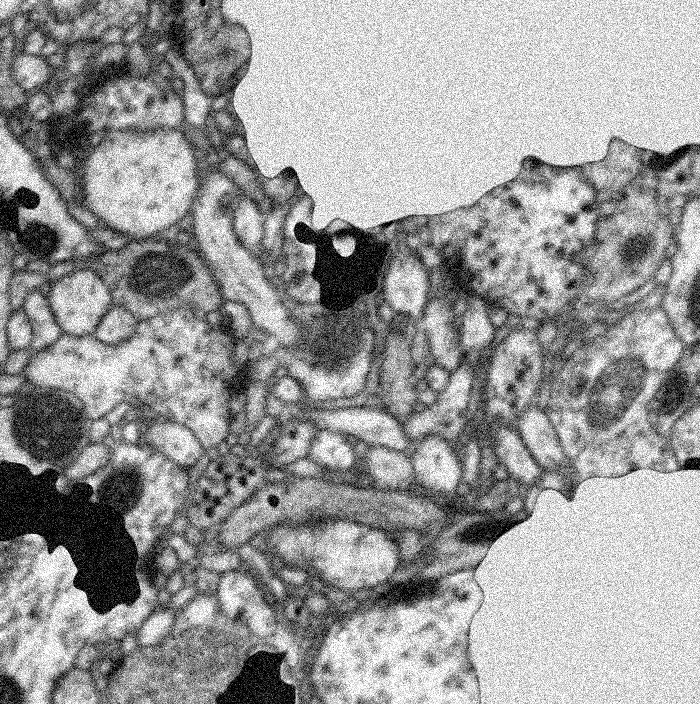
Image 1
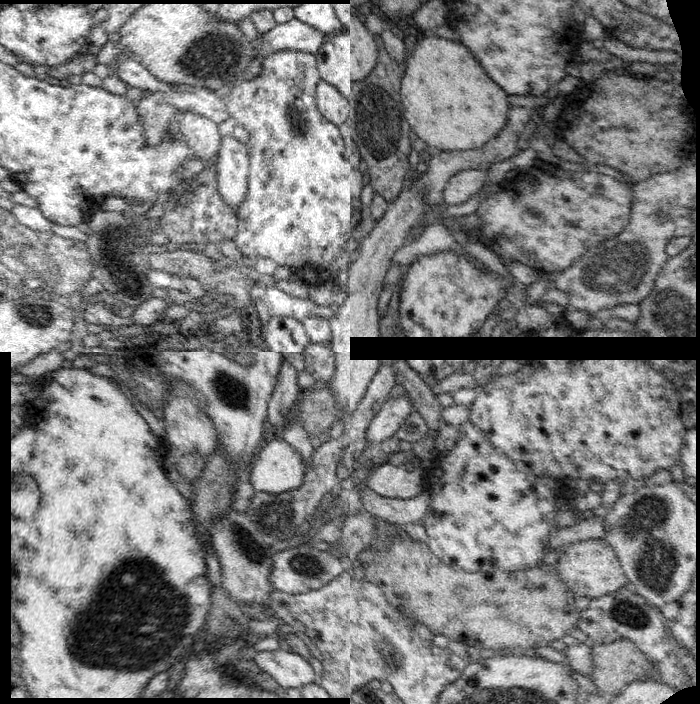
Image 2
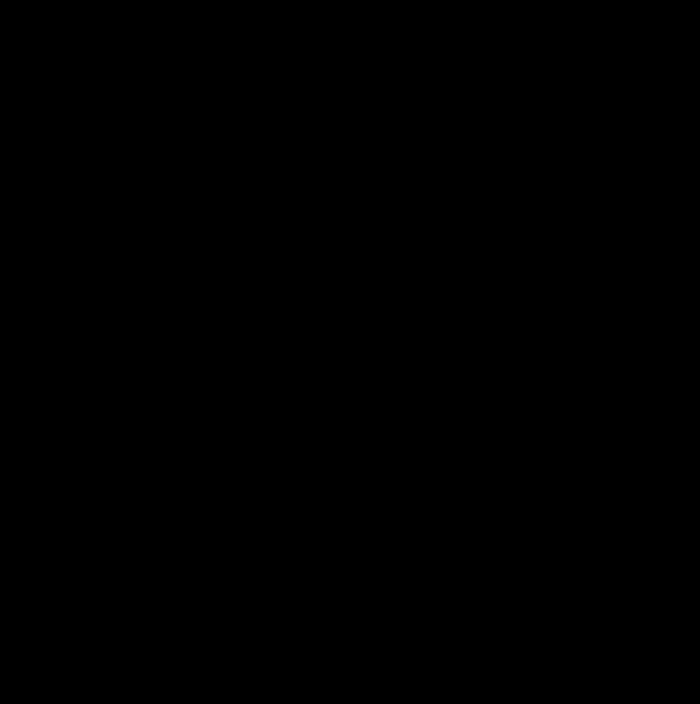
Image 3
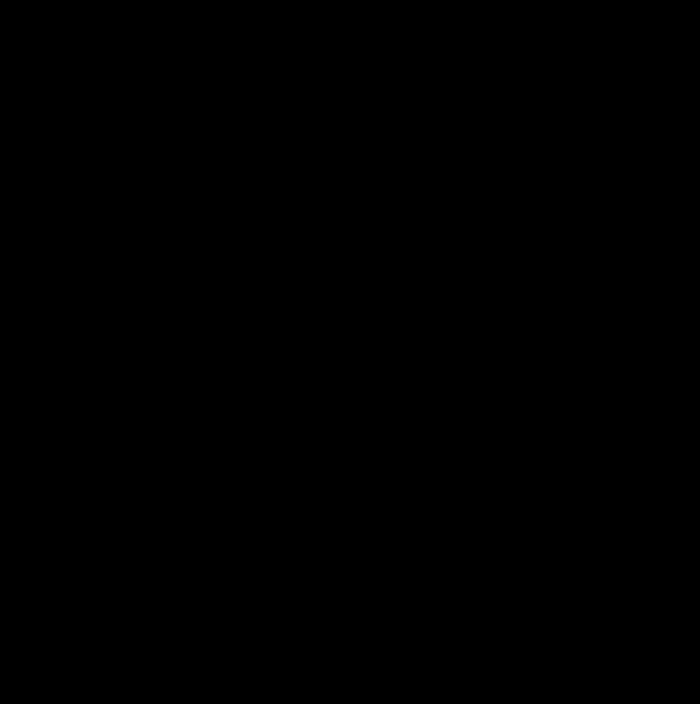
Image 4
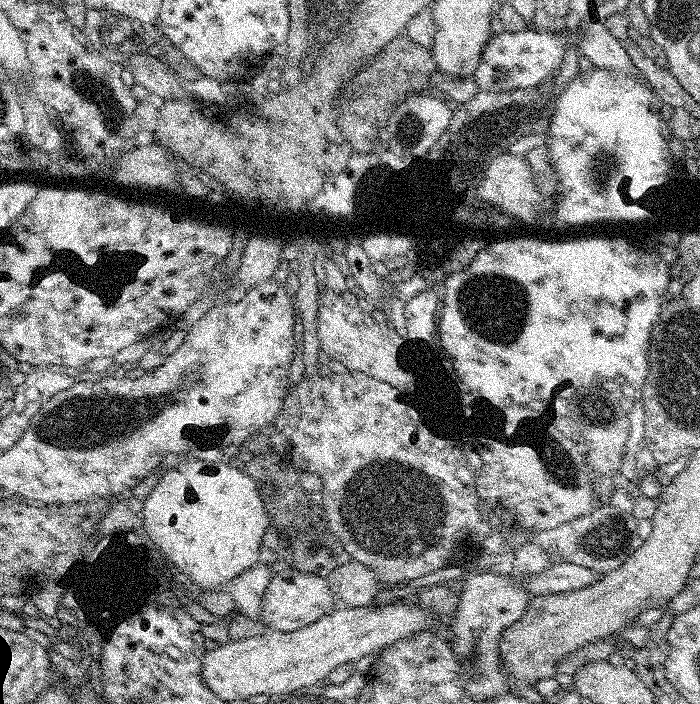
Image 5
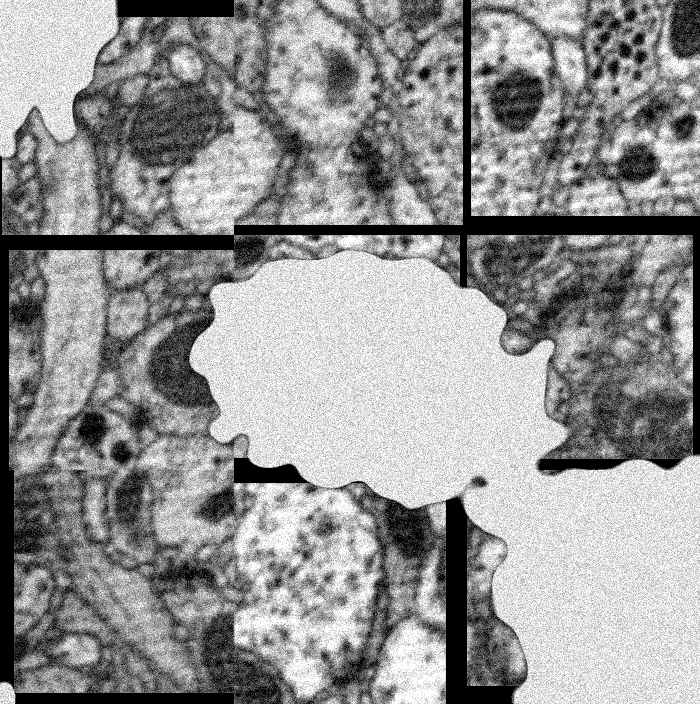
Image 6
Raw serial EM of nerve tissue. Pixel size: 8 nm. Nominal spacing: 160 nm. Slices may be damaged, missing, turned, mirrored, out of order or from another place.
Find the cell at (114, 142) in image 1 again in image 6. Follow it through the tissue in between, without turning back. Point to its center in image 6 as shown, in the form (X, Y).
(229, 193)

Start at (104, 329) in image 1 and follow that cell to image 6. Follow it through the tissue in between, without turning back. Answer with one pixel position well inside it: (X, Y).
(128, 310)

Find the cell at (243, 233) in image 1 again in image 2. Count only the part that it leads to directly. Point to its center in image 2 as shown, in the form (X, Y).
(458, 189)

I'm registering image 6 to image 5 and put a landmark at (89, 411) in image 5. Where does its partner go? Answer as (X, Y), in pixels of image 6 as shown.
(344, 90)

